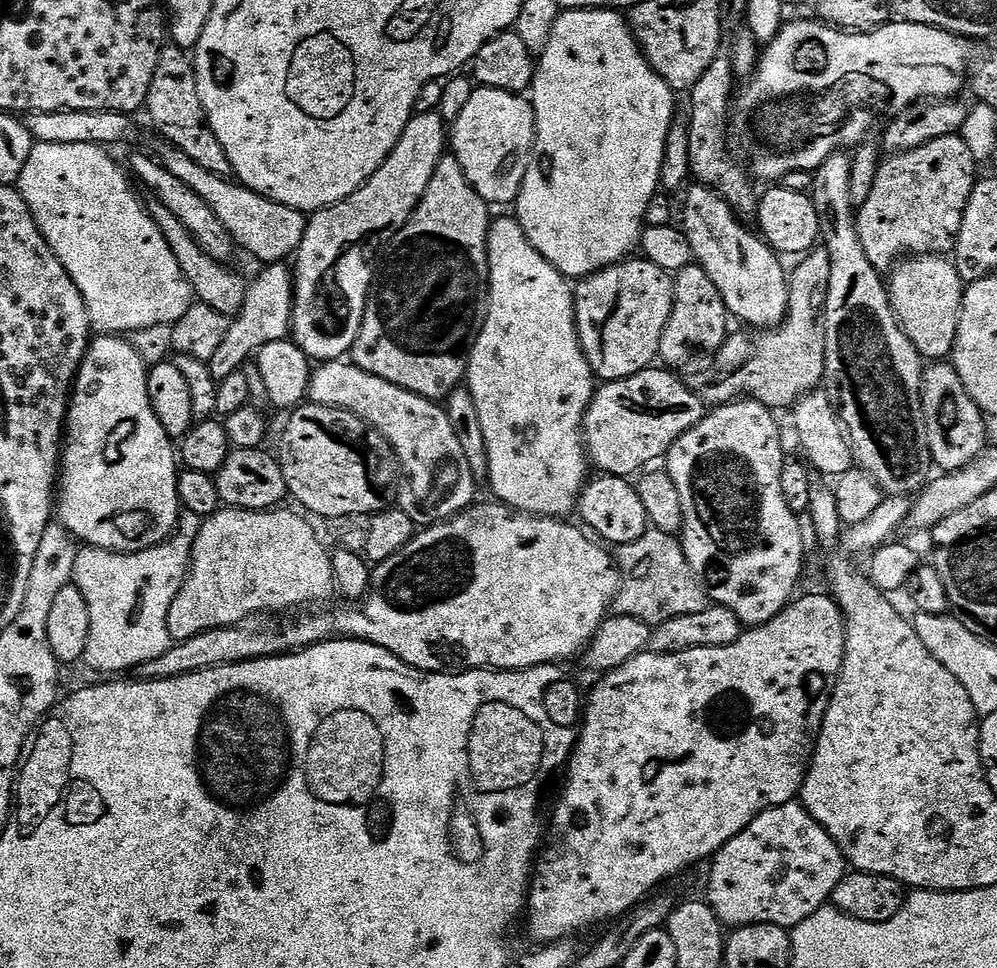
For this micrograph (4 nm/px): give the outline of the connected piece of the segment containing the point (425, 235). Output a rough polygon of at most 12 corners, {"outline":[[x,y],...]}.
{"outline":[[445,154],[351,363],[422,398],[488,317],[488,201]]}

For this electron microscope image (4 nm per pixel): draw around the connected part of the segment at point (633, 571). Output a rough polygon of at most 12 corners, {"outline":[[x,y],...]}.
{"outline":[[675,536],[619,545],[619,615],[655,626],[710,607]]}

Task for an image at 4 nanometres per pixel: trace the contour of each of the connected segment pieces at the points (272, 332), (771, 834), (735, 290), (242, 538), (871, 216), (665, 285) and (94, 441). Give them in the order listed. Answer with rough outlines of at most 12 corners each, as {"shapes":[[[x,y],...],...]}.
{"shapes":[[[287,263],[251,277],[242,310],[207,360],[218,382],[262,346],[289,339],[296,294]],[[799,802],[759,812],[711,857],[729,929],[789,930],[846,875]],[[707,184],[683,196],[693,261],[756,330],[788,313],[781,257]],[[281,506],[201,523],[173,641],[333,595],[329,549]],[[963,136],[889,155],[858,208],[870,262],[955,249]],[[629,258],[575,285],[601,381],[657,363],[673,277]],[[89,343],[54,512],[77,541],[156,548],[182,505],[149,365]]]}

